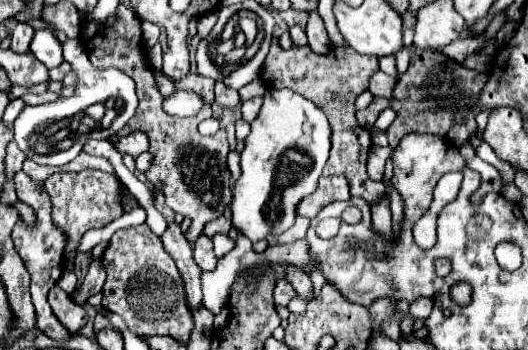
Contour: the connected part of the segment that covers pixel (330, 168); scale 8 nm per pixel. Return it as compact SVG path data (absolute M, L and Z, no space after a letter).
M273 36L271 50L265 58L265 64L261 68L261 78L271 88L289 88L293 92L299 92L301 96L315 102L329 118L333 128L333 148L331 156L323 168L323 176L337 176L343 174L349 180L351 196L363 198L369 206L375 206L381 202L385 194L383 182L369 180L365 172L365 162L371 146L371 134L367 128L359 126L355 118L355 98L367 90L371 76L379 70L377 68L379 58L377 56L361 56L353 52L349 46L337 46L329 50L329 54L319 56L309 46L301 48L289 48L283 50L279 46L279 36Z

